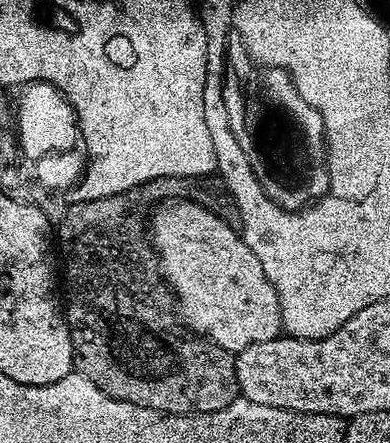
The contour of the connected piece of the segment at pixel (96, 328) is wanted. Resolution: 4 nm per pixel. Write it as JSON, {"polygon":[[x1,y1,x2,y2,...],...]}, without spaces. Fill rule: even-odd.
{"polygon":[[215,175,210,176,163,176,162,178,154,178,150,182,142,182,138,186,134,186,130,190,122,190,122,194,114,194,113,196,107,196,106,198,94,198,90,202,78,202,77,204,68,204,64,209,64,216,58,221,58,252,64,255,64,276,62,272,62,288,68,291,68,304,66,300,66,319,68,322,68,329,70,330,70,342,72,343,72,366,75,371,80,372,86,378,90,378,90,382,94,382,94,386,98,386,98,390,102,390,110,398,115,400,121,400,122,402,130,402,134,406,142,406,143,408,149,408,154,410,158,414,171,414,173,416,186,416,189,414,195,414,197,412,213,412,214,410,222,410,226,406,230,406,230,402,234,402,240,396,240,387,238,386,238,374,236,373,236,357,233,353,222,350,222,346,218,346,214,341,207,340,204,336,198,336,195,332,189,330,182,323,177,309,174,307,174,297,172,295,172,289,168,287,168,282,164,278,163,271,160,267,160,259,156,256,156,250,152,247,149,240,150,232,150,213,153,211,154,206,159,206,165,202,171,201,173,198,177,200,194,200,198,204,203,204,206,208,211,208,224,220,227,220,229,224,236,226,240,222,240,211,238,206,234,202,234,198,230,194,230,190,222,183,218,183]]}

